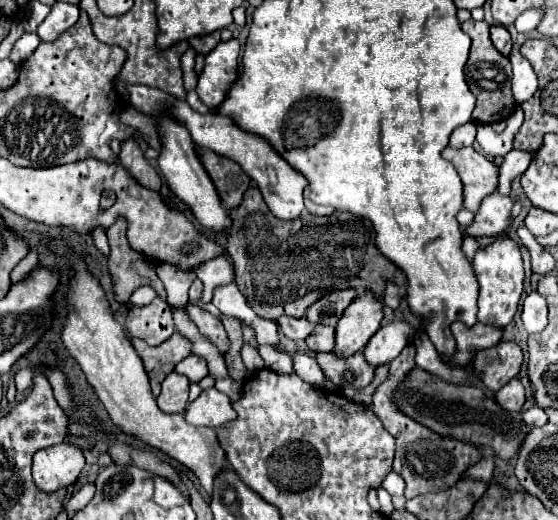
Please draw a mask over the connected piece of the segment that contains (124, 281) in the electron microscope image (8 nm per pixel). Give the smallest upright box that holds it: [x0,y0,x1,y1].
[107,219,165,307]

